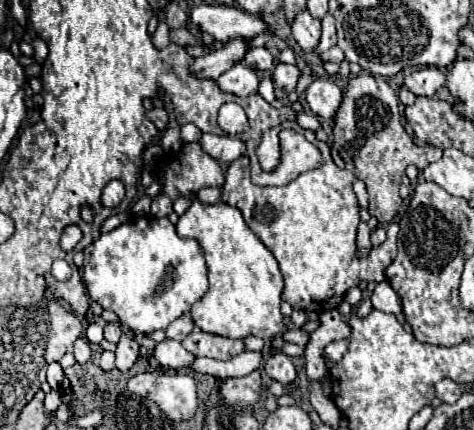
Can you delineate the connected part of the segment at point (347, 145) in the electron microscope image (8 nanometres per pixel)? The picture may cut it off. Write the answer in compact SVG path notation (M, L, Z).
M369 73L349 79L347 91L343 93L343 103L335 115L333 135L331 157L335 165L353 171L357 179L365 181L369 191L369 213L377 217L381 225L391 223L403 203L399 197L399 187L405 167L413 163L419 169L425 169L429 163L441 159L443 153L439 147L419 147L411 141L401 125L397 93L383 77L373 77Z

